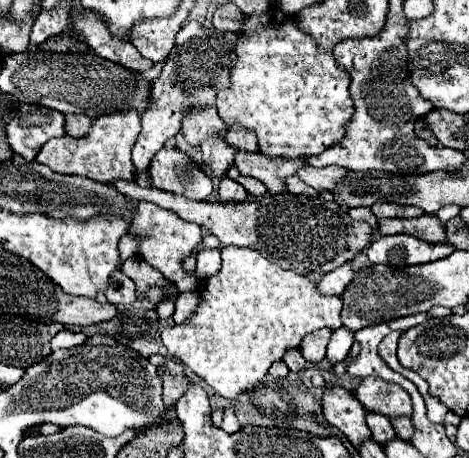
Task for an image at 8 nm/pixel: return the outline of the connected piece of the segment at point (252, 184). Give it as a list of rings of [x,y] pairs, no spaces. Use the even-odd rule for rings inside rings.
[[[236,175],[236,177],[232,177],[234,181],[238,181],[252,197],[262,197],[264,193],[266,193],[266,187],[258,181],[258,179],[254,179],[254,177],[242,177],[242,175]]]

